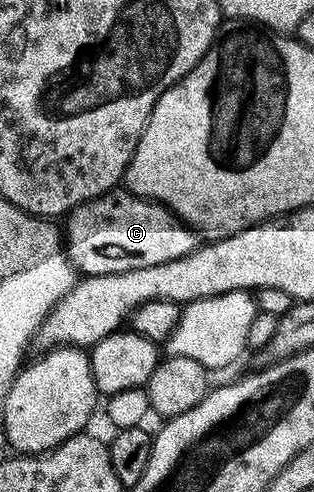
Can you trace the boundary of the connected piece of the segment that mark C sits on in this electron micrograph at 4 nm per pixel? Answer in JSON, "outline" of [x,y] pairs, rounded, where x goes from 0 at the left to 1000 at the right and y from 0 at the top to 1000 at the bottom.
{"outline":[[[360,386],[331,398],[280,407],[232,423],[210,441],[197,463],[197,486],[229,543],[268,561],[322,561],[366,553],[411,553],[465,541],[503,541],[516,533],[554,533],[554,524],[580,524],[624,510],[631,480],[570,439],[561,439],[522,417],[490,407],[462,407],[404,386]]]}

